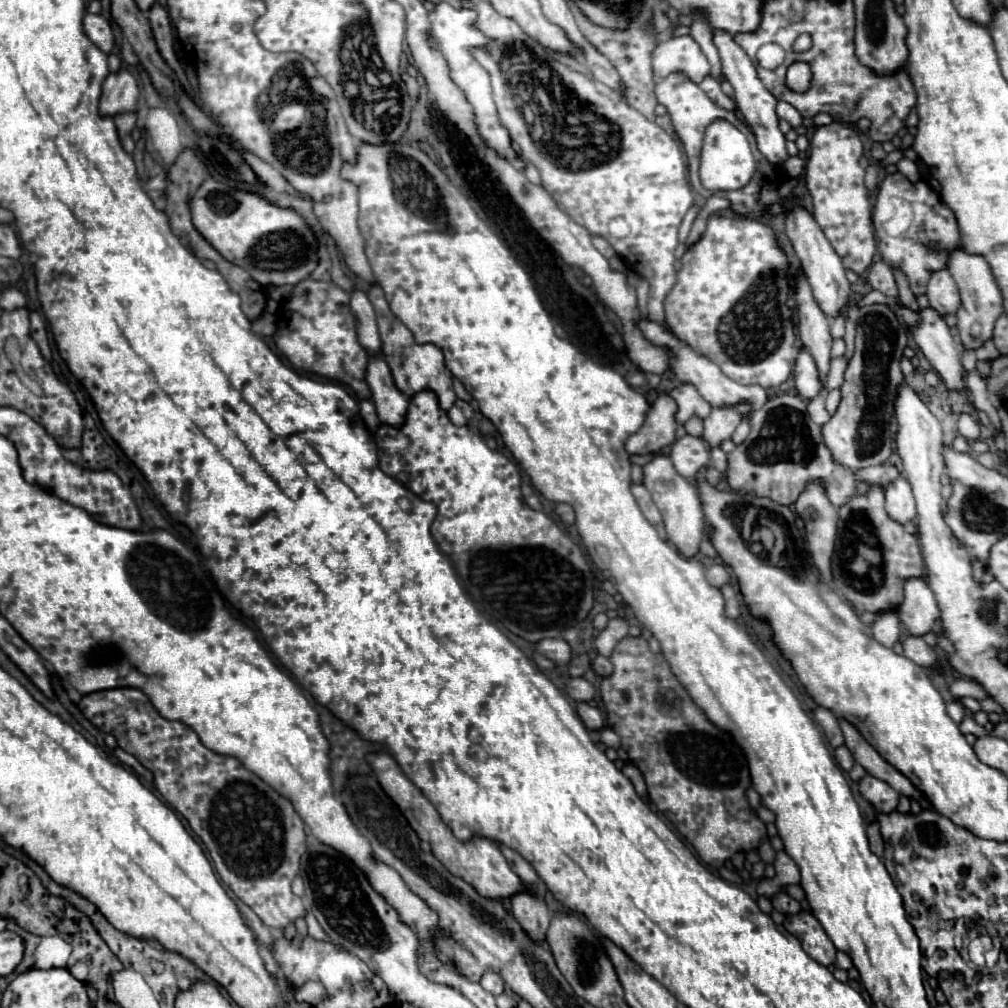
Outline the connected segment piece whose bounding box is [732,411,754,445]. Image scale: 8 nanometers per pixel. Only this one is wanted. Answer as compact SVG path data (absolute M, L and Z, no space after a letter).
M750 411L750 415L746 415L746 419L742 419L742 423L736 427L736 431L734 431L734 435L732 435L732 441L738 445L738 443L742 443L742 439L746 439L746 435L750 433L750 417L752 417L752 413L754 411Z

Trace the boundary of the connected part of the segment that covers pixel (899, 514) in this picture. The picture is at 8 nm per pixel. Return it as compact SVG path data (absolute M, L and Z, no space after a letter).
M904 477L896 479L886 487L886 513L890 515L890 519L902 525L916 519L916 503L912 497L912 489Z

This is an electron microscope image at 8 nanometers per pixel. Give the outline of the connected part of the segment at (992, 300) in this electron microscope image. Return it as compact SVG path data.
M954 251L950 257L950 263L948 263L948 271L954 277L954 281L960 289L960 297L962 297L962 305L956 313L956 317L958 317L956 327L958 327L962 347L976 351L988 339L992 339L994 323L1002 315L1002 293L992 277L988 263L980 255L970 255L966 251Z

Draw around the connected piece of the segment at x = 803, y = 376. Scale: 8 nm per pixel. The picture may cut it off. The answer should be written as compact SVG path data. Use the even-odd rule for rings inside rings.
M800 349L798 355L796 355L794 383L796 383L796 391L808 401L814 399L822 391L822 383L820 383L820 377L818 377L816 363L810 357L810 353L804 351L804 349Z

